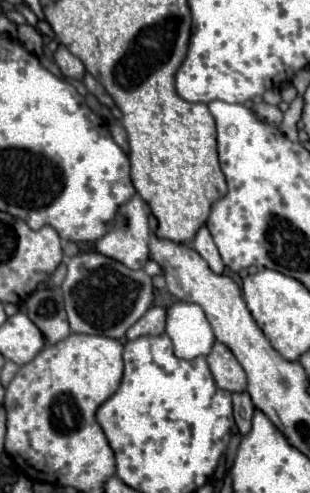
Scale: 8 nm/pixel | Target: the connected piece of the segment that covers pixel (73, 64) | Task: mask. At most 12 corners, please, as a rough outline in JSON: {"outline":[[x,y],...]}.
{"outline":[[65,46],[55,52],[63,76],[83,80],[83,62]]}

